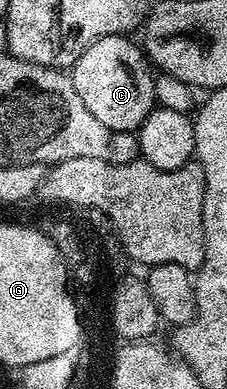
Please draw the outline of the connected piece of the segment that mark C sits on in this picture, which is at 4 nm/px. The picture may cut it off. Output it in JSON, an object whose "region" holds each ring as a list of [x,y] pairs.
{"region":[[[128,35],[108,36],[91,42],[85,47],[80,58],[73,63],[71,79],[75,86],[75,94],[79,94],[79,98],[83,98],[83,106],[87,106],[87,110],[91,110],[91,114],[95,114],[95,118],[99,118],[99,122],[103,122],[103,126],[107,126],[111,130],[137,132],[141,123],[155,107],[153,98],[155,72],[144,51],[138,45],[136,48],[129,39]]]}

